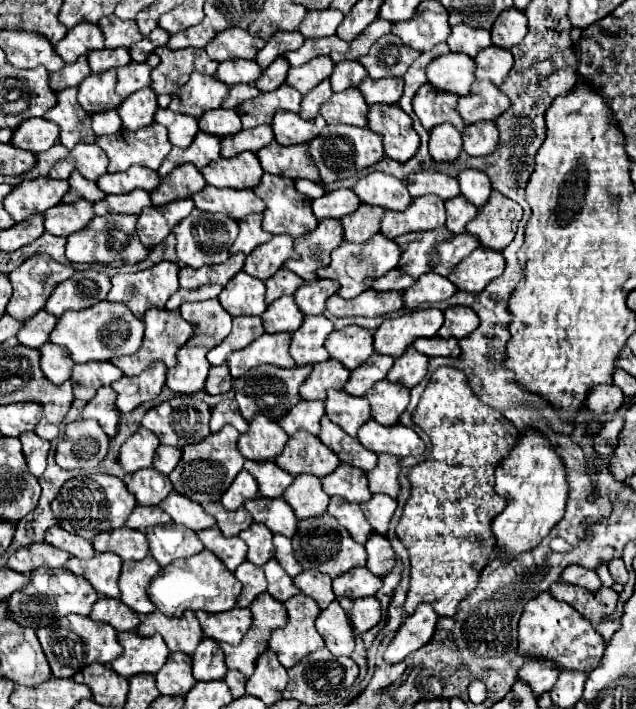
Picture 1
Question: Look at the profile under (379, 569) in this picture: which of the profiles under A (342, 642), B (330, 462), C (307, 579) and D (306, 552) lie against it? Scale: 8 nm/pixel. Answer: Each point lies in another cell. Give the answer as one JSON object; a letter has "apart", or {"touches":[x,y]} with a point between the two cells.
{"A":"apart","B":"apart","C":"apart","D":{"touches":[366,555]}}

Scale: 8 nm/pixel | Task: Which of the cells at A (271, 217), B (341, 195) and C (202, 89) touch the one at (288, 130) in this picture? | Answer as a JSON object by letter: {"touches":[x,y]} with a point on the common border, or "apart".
{"A":"apart","B":"apart","C":"apart"}

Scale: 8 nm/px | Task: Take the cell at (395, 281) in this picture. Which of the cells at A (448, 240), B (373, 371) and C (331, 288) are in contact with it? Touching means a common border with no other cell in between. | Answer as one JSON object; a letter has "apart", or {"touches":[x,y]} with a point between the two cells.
{"A":{"touches":[406,273]},"B":"apart","C":"apart"}

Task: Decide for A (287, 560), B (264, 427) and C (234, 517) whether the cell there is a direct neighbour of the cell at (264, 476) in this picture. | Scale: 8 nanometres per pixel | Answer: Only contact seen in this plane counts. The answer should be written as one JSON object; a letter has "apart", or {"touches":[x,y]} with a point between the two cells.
{"A":"apart","B":{"touches":[259,460]},"C":"apart"}

